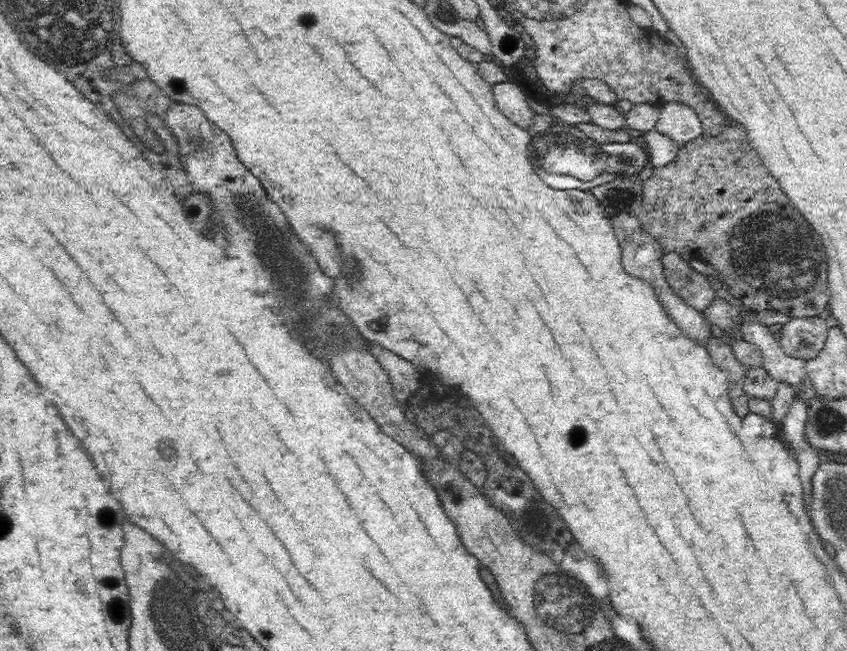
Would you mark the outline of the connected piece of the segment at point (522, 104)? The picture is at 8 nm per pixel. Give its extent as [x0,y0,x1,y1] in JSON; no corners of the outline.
[493,81,535,129]

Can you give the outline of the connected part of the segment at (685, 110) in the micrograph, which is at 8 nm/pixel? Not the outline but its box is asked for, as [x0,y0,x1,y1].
[654,102,703,146]

